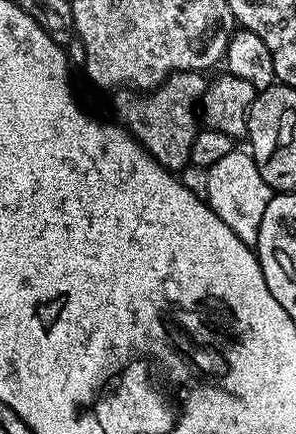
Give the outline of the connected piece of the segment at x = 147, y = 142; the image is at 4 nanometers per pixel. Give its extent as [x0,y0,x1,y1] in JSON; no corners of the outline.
[118,71,208,173]

